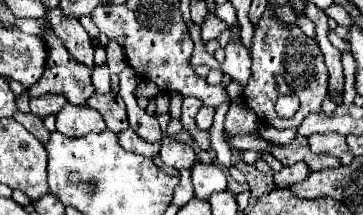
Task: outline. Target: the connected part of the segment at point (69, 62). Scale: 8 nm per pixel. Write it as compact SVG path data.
M45 31L41 39L49 47L49 59L45 59L45 75L27 89L29 97L61 93L73 105L87 105L87 99L95 93L89 67L77 63L53 31Z

